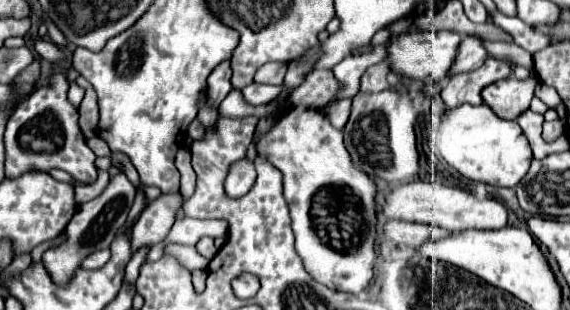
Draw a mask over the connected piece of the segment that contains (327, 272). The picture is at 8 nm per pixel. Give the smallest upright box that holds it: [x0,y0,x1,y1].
[256,45,386,293]

